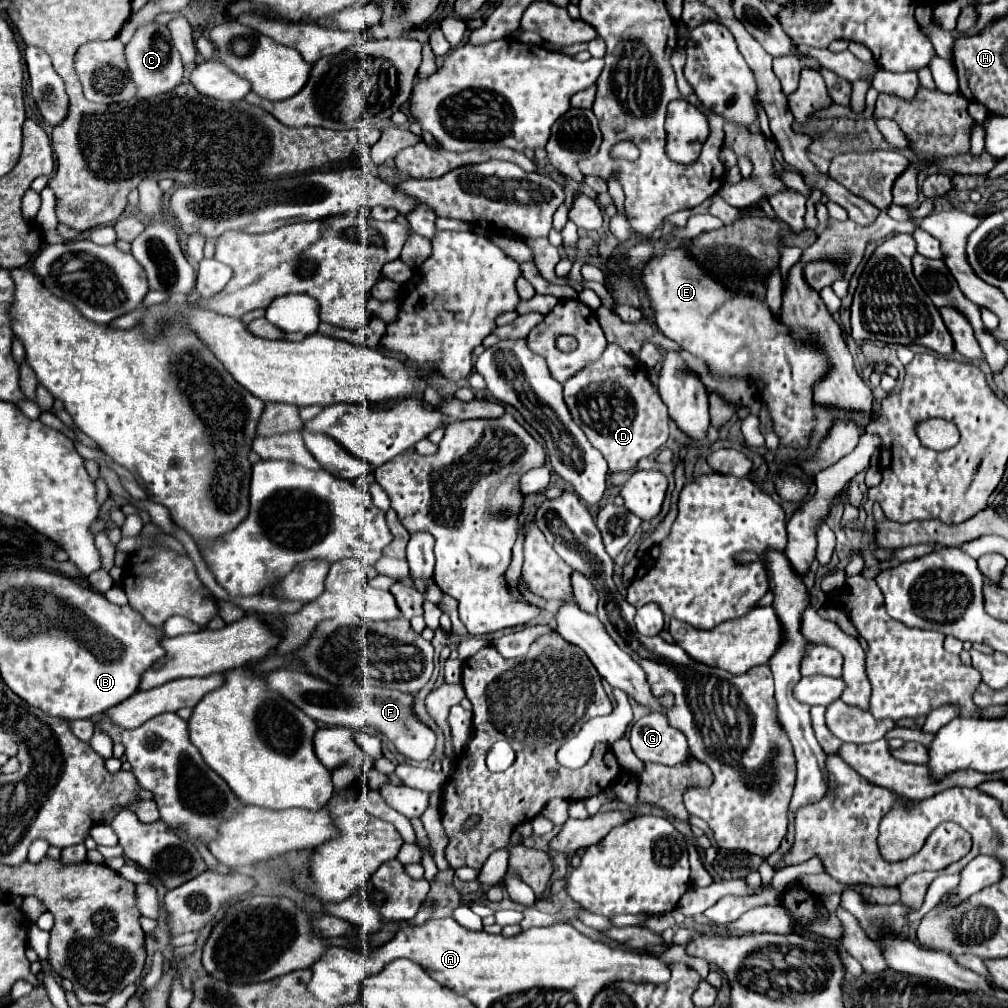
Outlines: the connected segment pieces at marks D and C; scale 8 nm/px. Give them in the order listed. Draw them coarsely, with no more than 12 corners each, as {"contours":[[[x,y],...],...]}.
{"contours":[[[616,344],[564,382],[610,472],[668,440],[648,370]],[[164,24],[138,26],[126,44],[138,98],[182,82],[182,60]]]}

